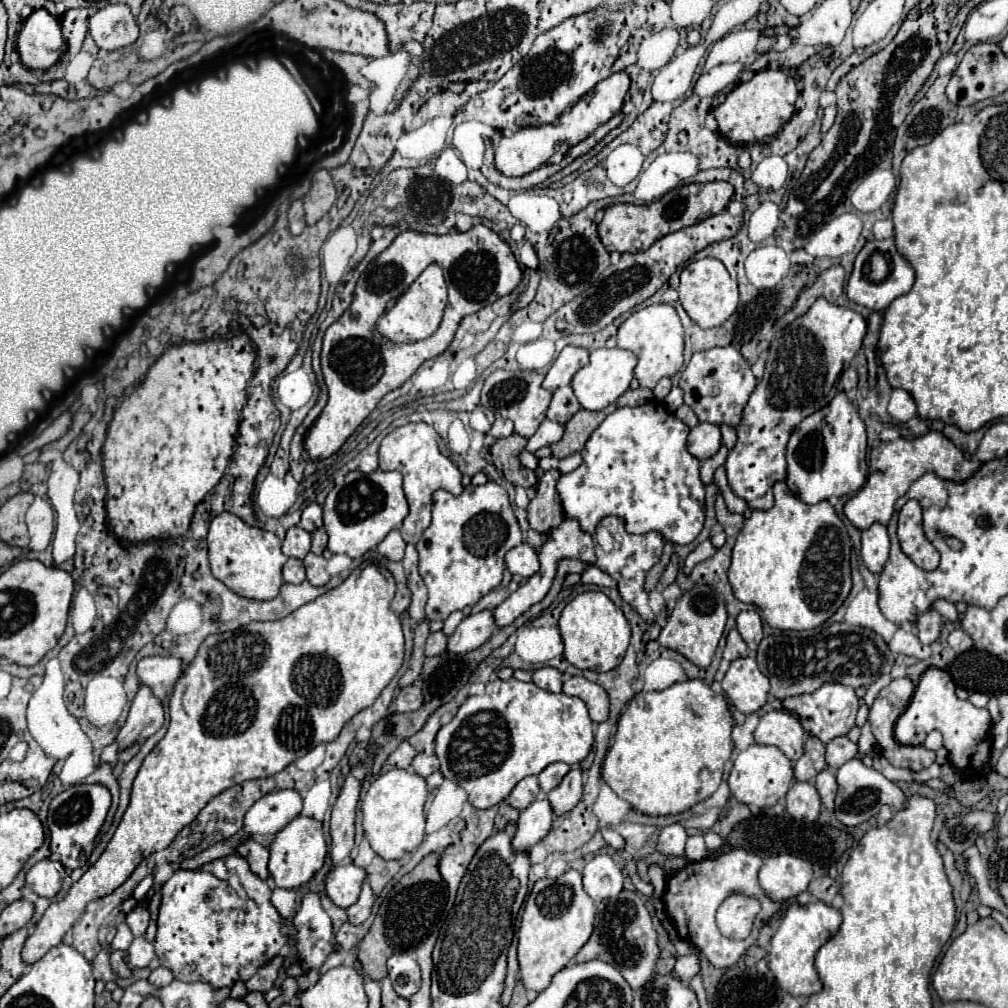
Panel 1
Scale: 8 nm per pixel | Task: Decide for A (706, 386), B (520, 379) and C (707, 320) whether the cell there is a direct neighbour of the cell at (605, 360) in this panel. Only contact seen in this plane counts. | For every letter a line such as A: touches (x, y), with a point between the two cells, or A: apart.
A: apart
B: apart
C: apart

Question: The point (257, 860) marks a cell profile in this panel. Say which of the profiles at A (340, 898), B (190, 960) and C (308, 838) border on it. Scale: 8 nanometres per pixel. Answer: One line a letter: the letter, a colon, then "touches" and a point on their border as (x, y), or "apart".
A: apart
B: touches (249, 866)
C: touches (267, 862)

